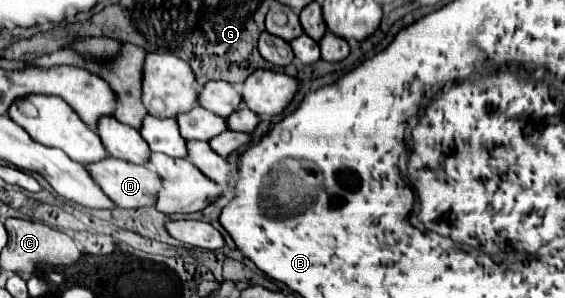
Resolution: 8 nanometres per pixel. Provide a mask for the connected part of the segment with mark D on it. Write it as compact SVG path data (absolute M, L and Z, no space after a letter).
M110 158L90 164L88 170L98 186L108 192L112 202L120 208L144 208L156 204L162 180L148 166Z

